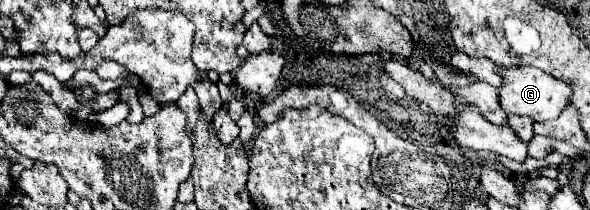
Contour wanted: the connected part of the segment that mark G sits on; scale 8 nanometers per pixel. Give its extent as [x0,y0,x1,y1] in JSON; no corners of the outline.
[499,67,571,123]

